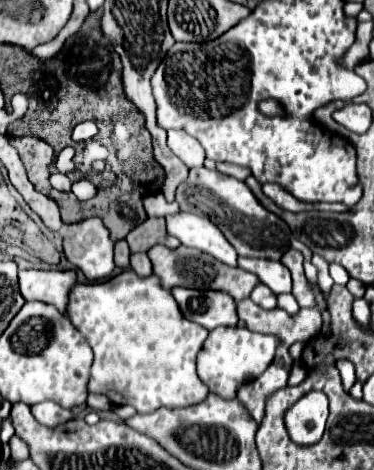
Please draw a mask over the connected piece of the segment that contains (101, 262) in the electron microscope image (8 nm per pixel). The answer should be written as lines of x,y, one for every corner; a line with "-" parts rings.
90,217
86,221
78,221
74,225
68,225
68,235
64,235
62,247
64,247
64,257
78,267
86,279
90,281
98,281
98,279
106,279
112,275
114,271
114,241
110,241
108,237
108,229
102,225
102,221
98,217

